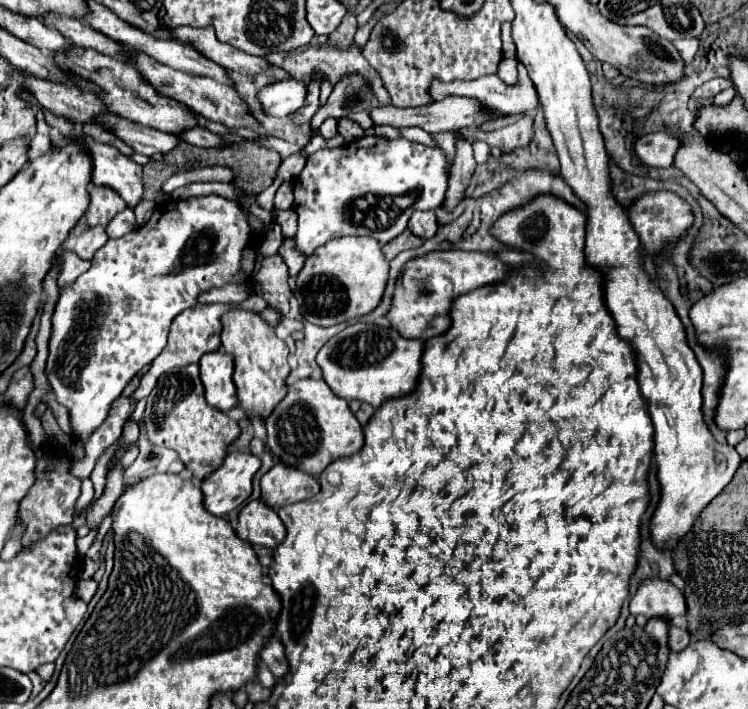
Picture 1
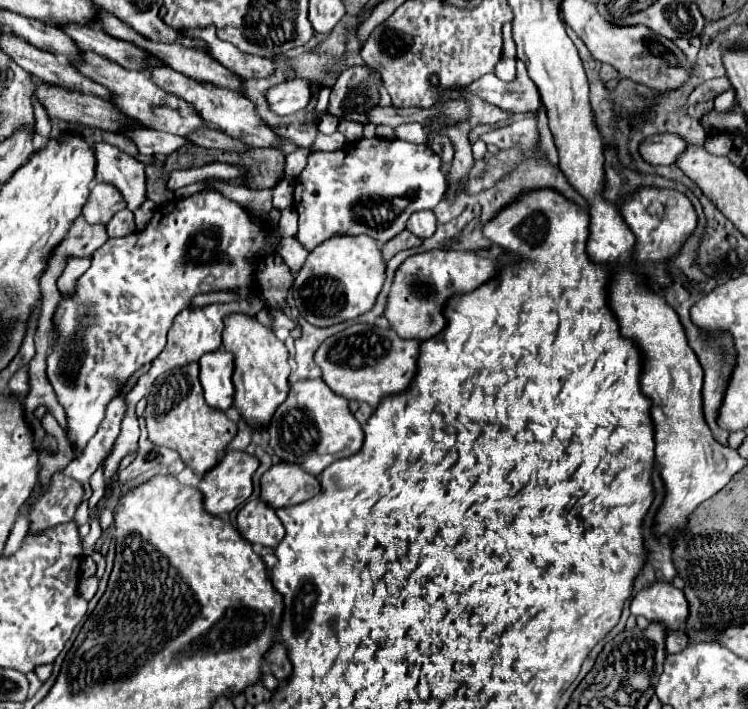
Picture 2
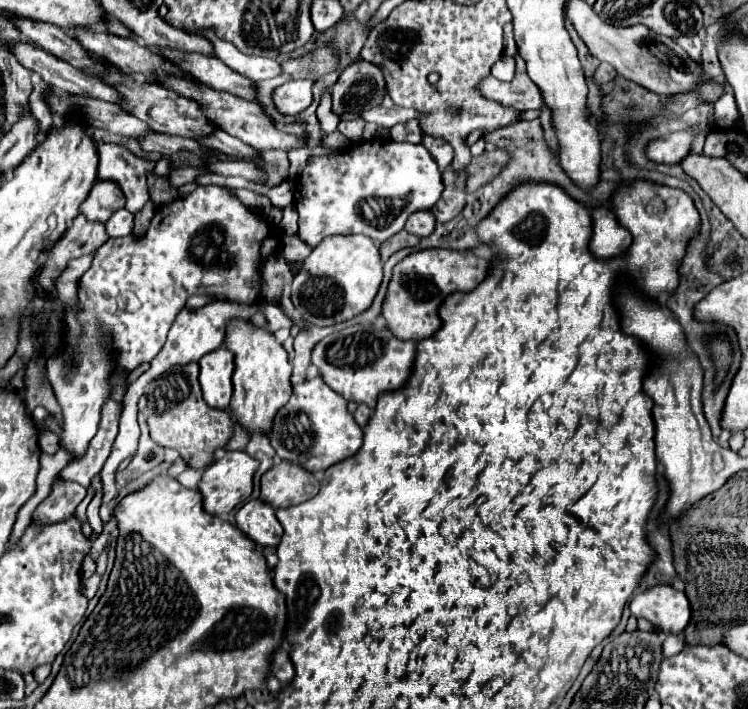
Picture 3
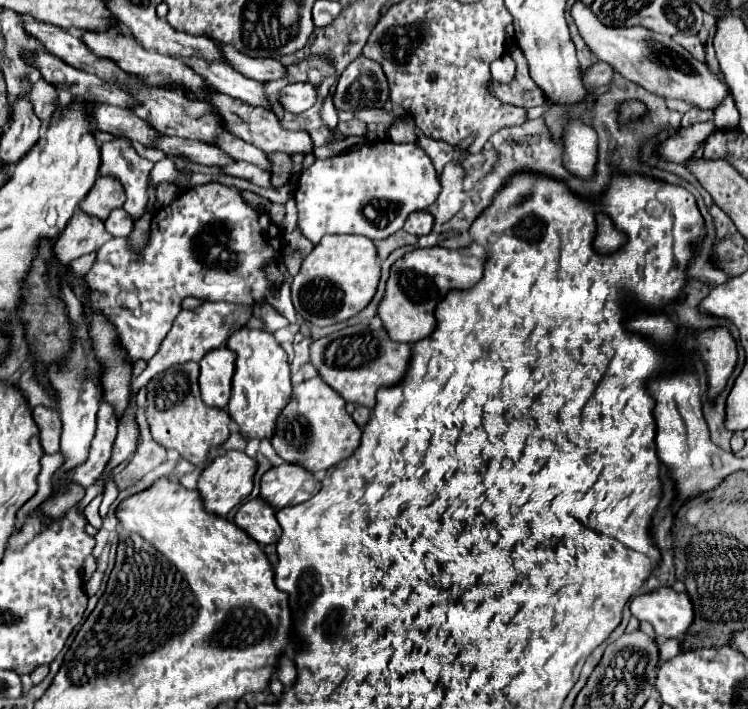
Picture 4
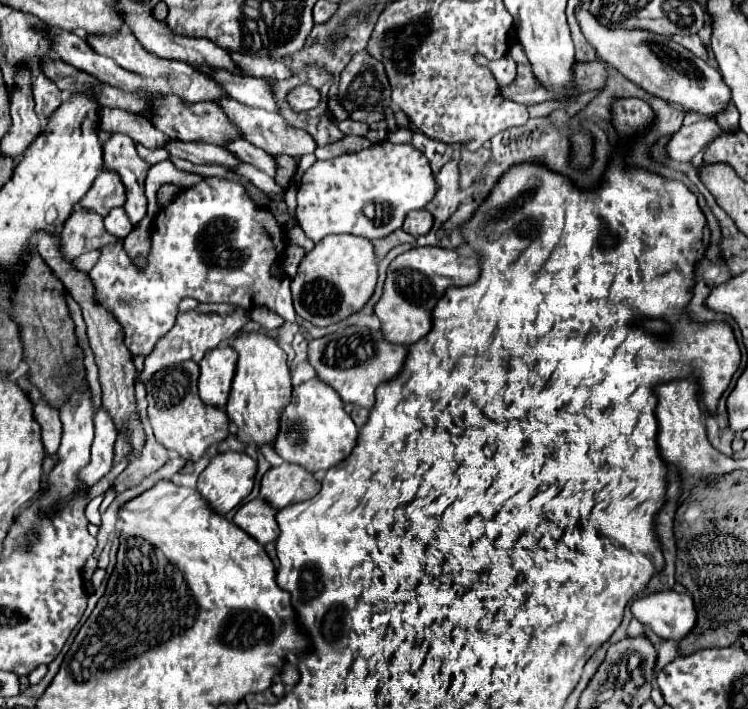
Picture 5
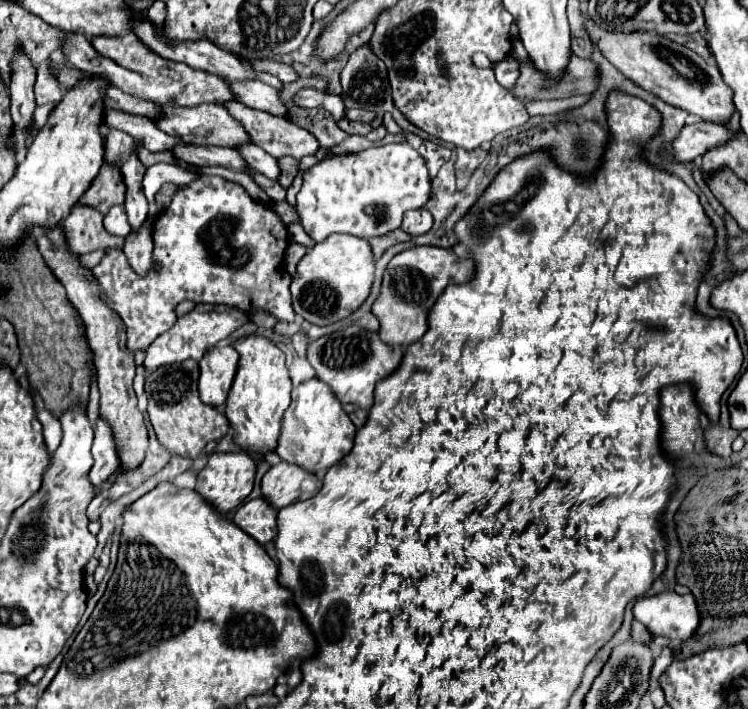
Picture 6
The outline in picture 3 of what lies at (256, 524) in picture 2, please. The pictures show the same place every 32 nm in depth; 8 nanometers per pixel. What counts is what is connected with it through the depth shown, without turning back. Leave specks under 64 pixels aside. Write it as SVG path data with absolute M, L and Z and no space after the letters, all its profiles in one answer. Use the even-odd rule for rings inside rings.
M250 500L238 510L236 526L260 546L278 546L284 534L274 508L258 500Z

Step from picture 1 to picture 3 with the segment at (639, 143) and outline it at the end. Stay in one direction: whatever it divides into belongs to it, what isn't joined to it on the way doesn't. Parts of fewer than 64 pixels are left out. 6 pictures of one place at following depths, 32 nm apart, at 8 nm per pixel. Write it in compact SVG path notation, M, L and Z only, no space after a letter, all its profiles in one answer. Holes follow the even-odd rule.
M676 132L668 134L666 138L650 140L646 146L646 158L656 164L676 164L690 152L692 148L690 140L692 140L690 132Z

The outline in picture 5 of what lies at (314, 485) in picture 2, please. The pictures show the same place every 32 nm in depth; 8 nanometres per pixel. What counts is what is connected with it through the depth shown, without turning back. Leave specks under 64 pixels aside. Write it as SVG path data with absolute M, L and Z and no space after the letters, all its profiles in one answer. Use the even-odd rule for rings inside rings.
M284 462L280 466L270 468L260 486L260 496L272 508L280 510L288 504L306 501L313 498L320 490L321 483L313 474L304 468Z

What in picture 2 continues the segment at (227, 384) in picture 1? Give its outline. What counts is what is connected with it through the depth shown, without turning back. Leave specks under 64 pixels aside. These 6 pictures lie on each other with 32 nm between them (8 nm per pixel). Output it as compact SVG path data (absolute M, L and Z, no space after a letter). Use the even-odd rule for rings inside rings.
M224 350L208 352L200 358L200 382L208 406L226 412L234 404L232 370L234 358Z

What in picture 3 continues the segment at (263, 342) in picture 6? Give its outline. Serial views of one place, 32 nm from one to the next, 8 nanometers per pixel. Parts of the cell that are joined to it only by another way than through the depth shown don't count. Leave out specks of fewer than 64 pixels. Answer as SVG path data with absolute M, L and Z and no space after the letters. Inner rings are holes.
M228 320L224 346L234 354L234 396L232 396L232 410L238 416L238 424L242 424L250 434L260 432L268 434L272 428L272 420L284 400L290 398L290 372L292 366L288 364L288 354L280 342L276 342L274 334L266 328L254 326L250 320Z

